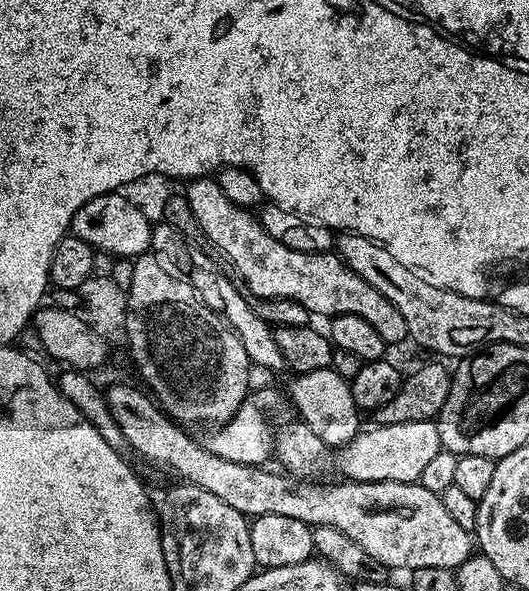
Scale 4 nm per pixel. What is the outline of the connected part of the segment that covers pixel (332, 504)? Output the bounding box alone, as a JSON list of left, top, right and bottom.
[105,382,473,572]

